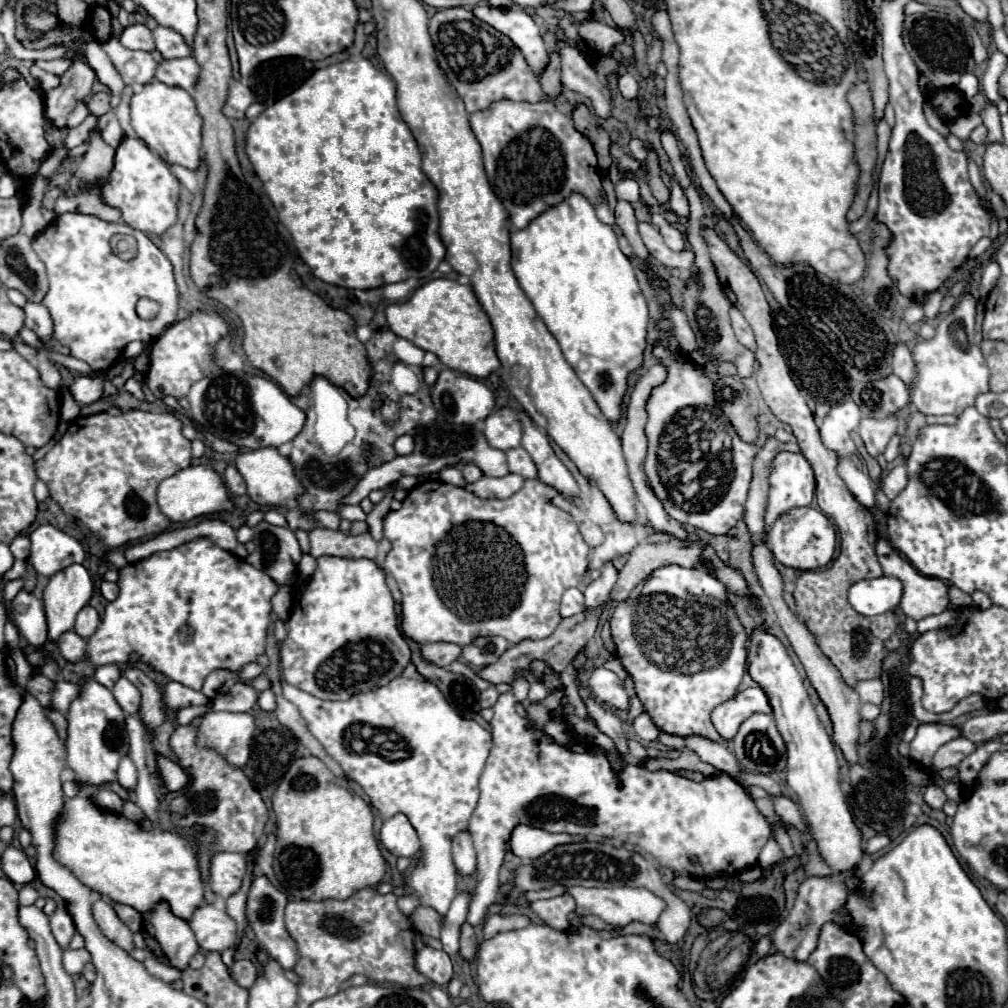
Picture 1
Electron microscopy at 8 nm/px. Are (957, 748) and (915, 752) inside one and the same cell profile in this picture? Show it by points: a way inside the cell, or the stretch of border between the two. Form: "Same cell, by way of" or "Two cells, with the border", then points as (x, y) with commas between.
Two cells, with the border (935, 770), (933, 758), (940, 750), (940, 747), (943, 747), (948, 741), (956, 739), (956, 737), (961, 737), (963, 734)

